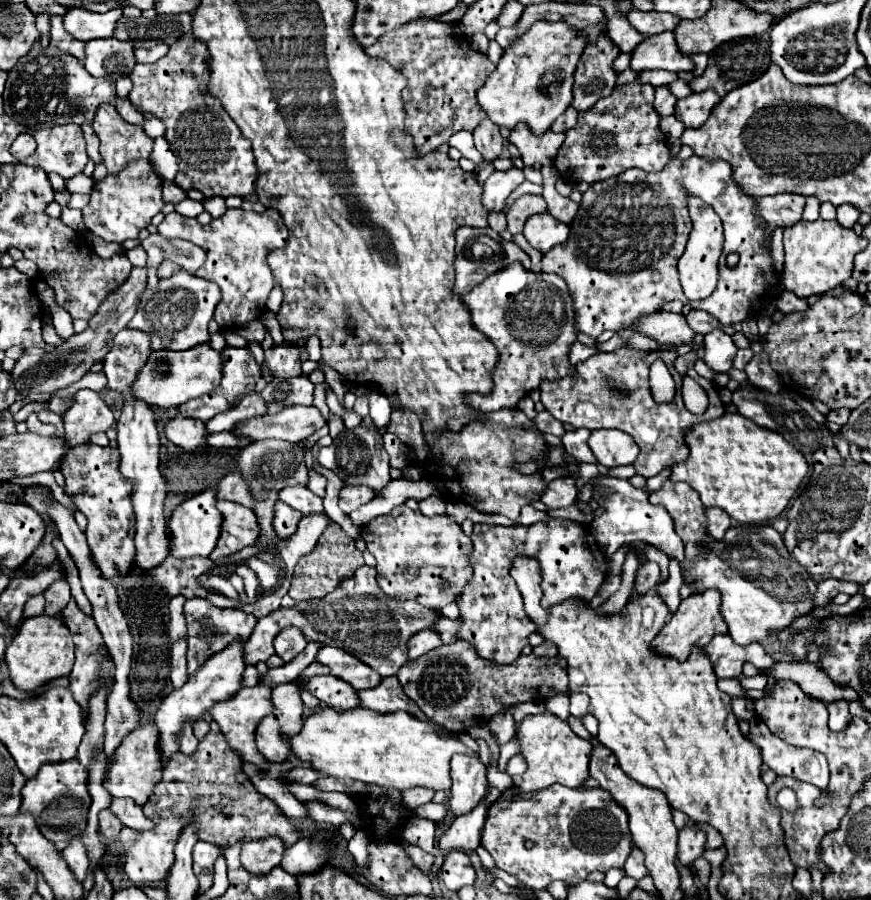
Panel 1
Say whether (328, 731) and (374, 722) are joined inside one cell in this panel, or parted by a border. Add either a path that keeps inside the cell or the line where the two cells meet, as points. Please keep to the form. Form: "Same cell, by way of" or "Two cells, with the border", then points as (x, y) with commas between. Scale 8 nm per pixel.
Same cell, by way of (330, 736), (346, 730)

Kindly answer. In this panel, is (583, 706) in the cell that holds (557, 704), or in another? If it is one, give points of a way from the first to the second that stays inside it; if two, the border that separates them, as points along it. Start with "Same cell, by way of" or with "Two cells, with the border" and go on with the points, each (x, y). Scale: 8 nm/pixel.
Two cells, with the border (569, 693), (571, 701), (571, 716)

